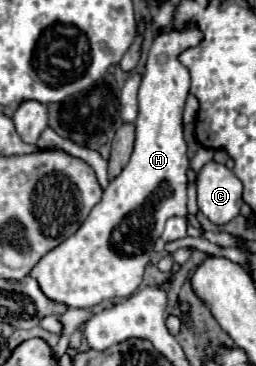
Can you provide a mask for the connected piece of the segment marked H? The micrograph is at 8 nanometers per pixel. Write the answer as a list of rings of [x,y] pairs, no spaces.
[[[189,26],[183,32],[169,30],[167,34],[159,34],[153,40],[147,66],[143,72],[143,82],[139,88],[139,116],[135,120],[137,136],[135,136],[135,150],[131,154],[129,164],[123,168],[123,172],[109,182],[109,186],[103,190],[101,202],[91,210],[87,220],[81,224],[81,228],[63,240],[57,248],[49,250],[31,270],[31,278],[37,280],[41,292],[59,304],[65,304],[69,308],[91,308],[103,300],[113,300],[113,298],[127,298],[131,296],[141,280],[145,266],[151,260],[153,246],[157,238],[163,234],[165,222],[173,216],[187,218],[187,168],[189,168],[189,158],[187,158],[187,144],[183,140],[183,126],[181,126],[181,116],[183,116],[183,104],[189,94],[189,84],[191,76],[189,70],[179,64],[177,56],[185,48],[191,48],[199,44],[201,32],[195,26]]]

